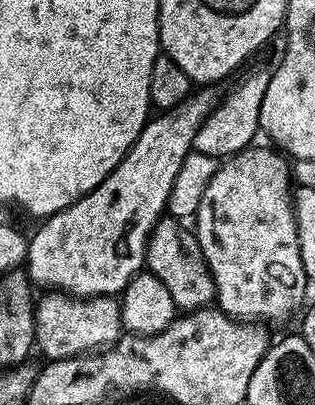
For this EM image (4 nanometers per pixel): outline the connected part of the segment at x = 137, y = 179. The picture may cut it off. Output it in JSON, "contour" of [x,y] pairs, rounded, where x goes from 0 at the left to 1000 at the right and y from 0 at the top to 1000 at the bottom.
{"contour":[[[679,212],[632,215],[606,225],[600,242],[571,252],[571,262],[479,284],[444,321],[425,358],[400,373],[394,393],[365,410],[356,430],[343,430],[343,440],[330,440],[330,449],[317,449],[317,459],[124,551],[133,556],[111,568],[108,583],[102,573],[92,585],[76,644],[76,669],[92,681],[98,704],[124,714],[146,711],[133,716],[181,716],[238,736],[371,733],[413,704],[413,689],[454,669],[476,570],[502,556],[502,546],[530,521],[527,501],[552,474],[552,452],[590,405],[590,383],[606,383],[622,321],[635,321],[667,274],[698,254],[692,222]]]}

